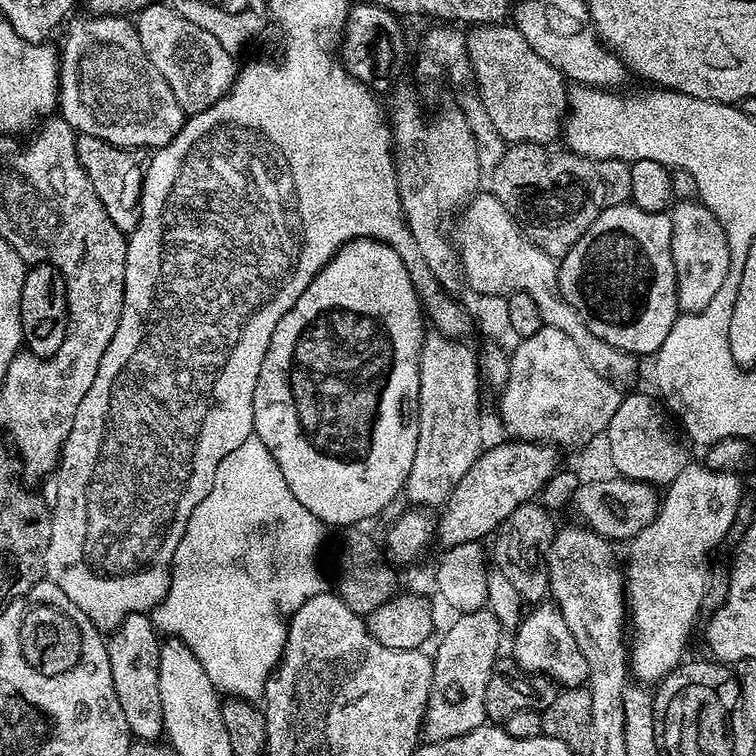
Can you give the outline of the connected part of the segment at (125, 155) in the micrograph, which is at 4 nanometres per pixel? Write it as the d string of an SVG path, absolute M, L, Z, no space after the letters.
M77 135L76 153L82 170L90 178L90 186L94 186L94 194L106 206L106 214L110 214L110 222L118 226L118 230L130 234L140 221L140 191L144 185L145 161L140 161L141 153L136 150L119 148L102 138Z

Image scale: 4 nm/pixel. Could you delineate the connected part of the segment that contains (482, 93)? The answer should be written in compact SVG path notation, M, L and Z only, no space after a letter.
M511 23L481 24L473 27L467 33L467 37L468 60L472 64L474 84L476 80L477 86L480 87L476 88L482 105L490 114L498 134L508 144L551 145L555 141L552 139L555 136L557 139L561 135L562 121L569 111L568 93L570 88L563 74L554 66L550 66L550 62L546 62L546 58L541 58L534 51L534 46L530 46L530 42L526 42L526 38L522 38L522 34Z

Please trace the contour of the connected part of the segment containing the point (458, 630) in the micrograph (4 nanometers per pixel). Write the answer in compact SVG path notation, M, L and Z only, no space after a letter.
M486 606L473 612L461 612L455 618L432 656L432 689L422 729L423 739L428 742L458 738L472 728L482 727L488 720L486 684L502 652L502 629L498 618Z

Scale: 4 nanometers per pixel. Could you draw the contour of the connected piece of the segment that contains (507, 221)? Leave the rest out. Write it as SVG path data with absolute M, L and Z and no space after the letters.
M479 191L465 205L464 211L466 212L460 218L456 232L454 228L454 238L460 254L465 283L473 293L505 297L516 292L524 292L530 295L530 298L534 299L534 302L537 303L538 312L543 318L545 327L556 328L566 334L568 338L573 339L578 350L582 351L582 358L586 358L586 362L590 362L590 366L594 366L594 370L598 370L598 374L602 374L607 380L613 382L635 378L636 364L638 364L637 357L633 356L631 352L623 352L614 346L610 346L610 342L602 342L602 338L598 338L598 334L594 334L585 326L584 320L566 302L565 296L561 292L559 265L555 257L546 254L544 250L529 239L525 232L521 230L520 224L506 210L506 206L491 191Z

